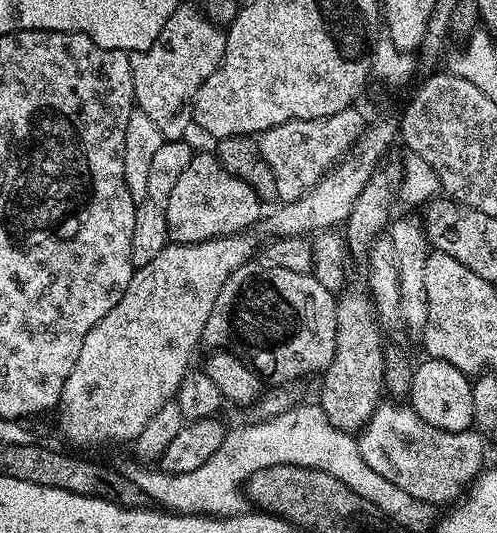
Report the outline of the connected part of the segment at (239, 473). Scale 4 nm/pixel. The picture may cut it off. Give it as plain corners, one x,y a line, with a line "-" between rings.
317,402
302,403
299,407
291,405
285,411
281,411
279,415
271,415
263,420
263,423
246,423
243,427
231,426
226,432
224,441
220,441
220,449
216,449
216,453
212,453
212,457
208,457
208,461
204,461
204,465
200,465
200,469
192,469
190,473
169,475
167,471
161,469
150,471
154,469
138,465
138,468
132,471
134,483
145,493
151,504
159,505
171,512
225,517
240,515
247,510
248,500
242,490
252,473
256,473
260,469
268,469
272,465
296,465
297,467
311,467
312,469
320,469
324,473
332,473
332,477
344,481
344,485
348,485
352,489
352,493
356,493
361,499
370,496
370,499
384,504
385,508
410,515
416,513
414,511
418,509
418,505
415,499
404,489
400,489
394,483
389,483
380,473
376,473
376,469
372,469
368,465
368,461
364,461
364,457
360,457
357,438
351,432
336,429
336,425
332,425
332,421
328,421
328,417
322,412
322,408

